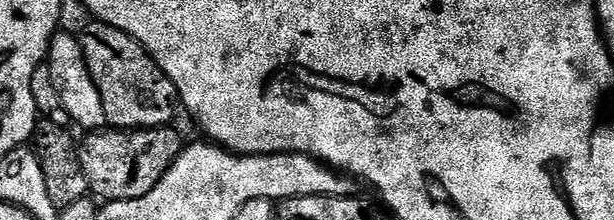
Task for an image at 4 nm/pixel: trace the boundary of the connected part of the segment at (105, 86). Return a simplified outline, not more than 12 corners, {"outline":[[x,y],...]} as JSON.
{"outline":[[93,21],[79,39],[107,125],[176,121],[175,84],[126,32]]}

